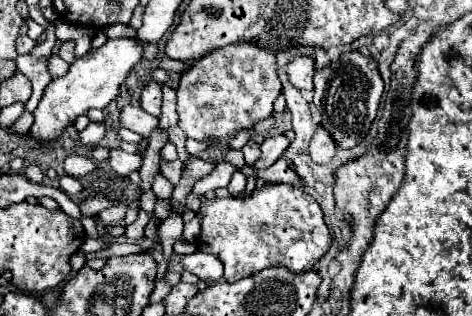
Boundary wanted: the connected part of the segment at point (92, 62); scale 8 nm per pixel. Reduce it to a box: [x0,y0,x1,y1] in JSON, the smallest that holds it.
[31,36,143,142]

